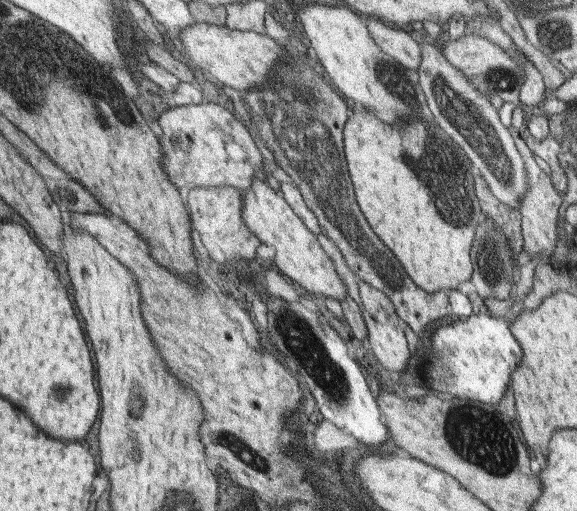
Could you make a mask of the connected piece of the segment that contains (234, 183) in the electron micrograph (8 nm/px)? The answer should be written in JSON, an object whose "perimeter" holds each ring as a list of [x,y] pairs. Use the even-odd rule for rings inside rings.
{"perimeter":[[[205,101],[176,106],[165,110],[156,124],[160,125],[163,132],[160,143],[164,148],[165,172],[181,190],[214,186],[248,190],[258,168],[262,168],[262,156],[256,154],[254,138],[240,120],[236,120],[225,107],[218,104]],[[244,148],[254,148],[254,168],[246,162]]]}

